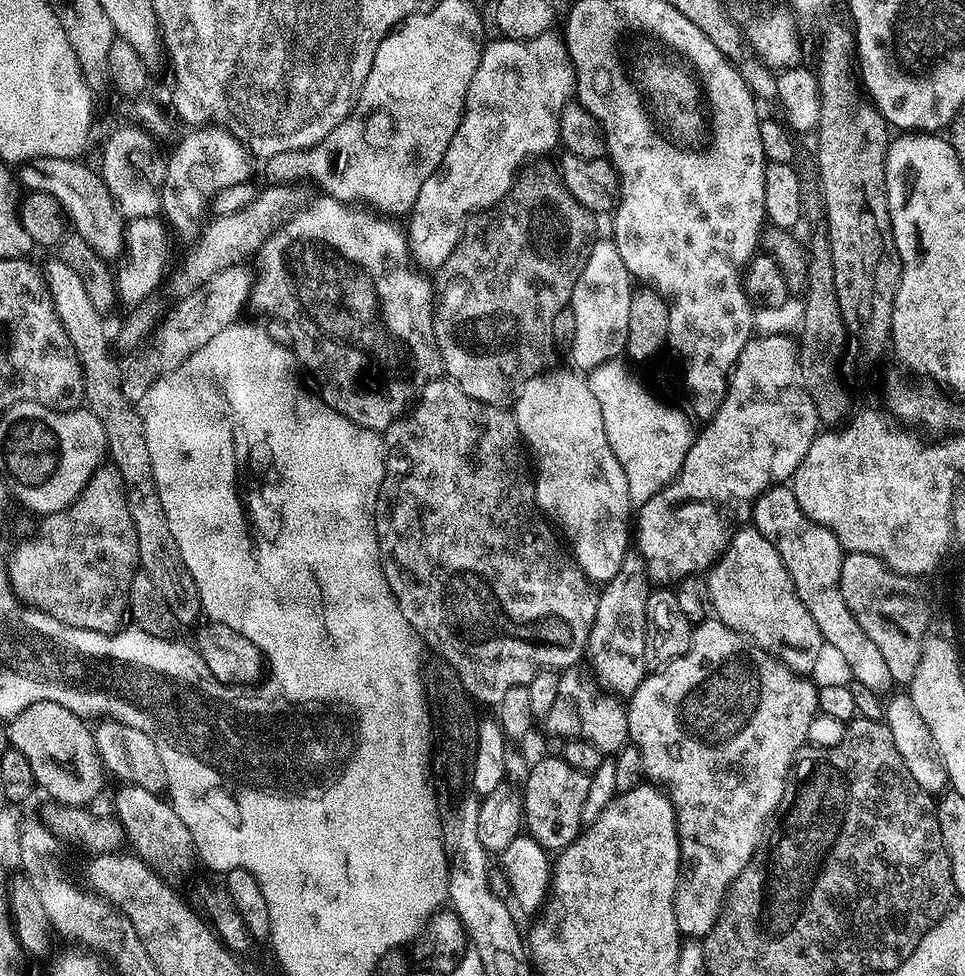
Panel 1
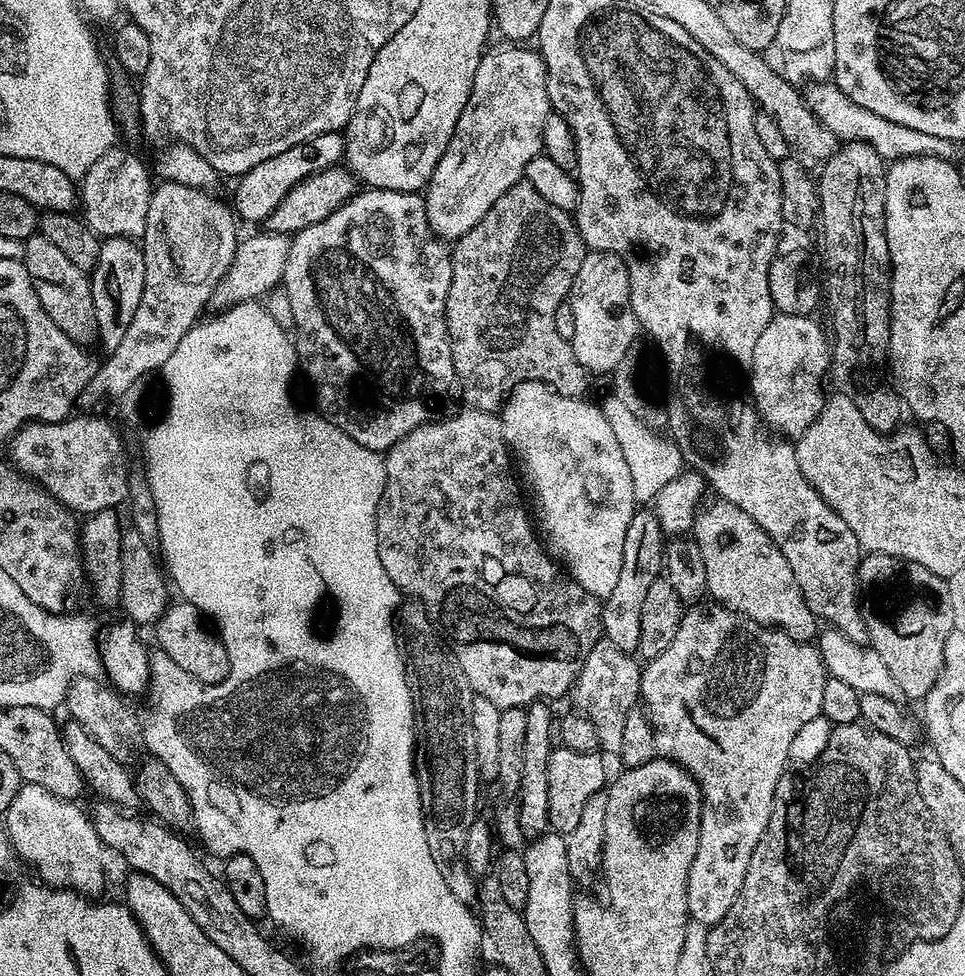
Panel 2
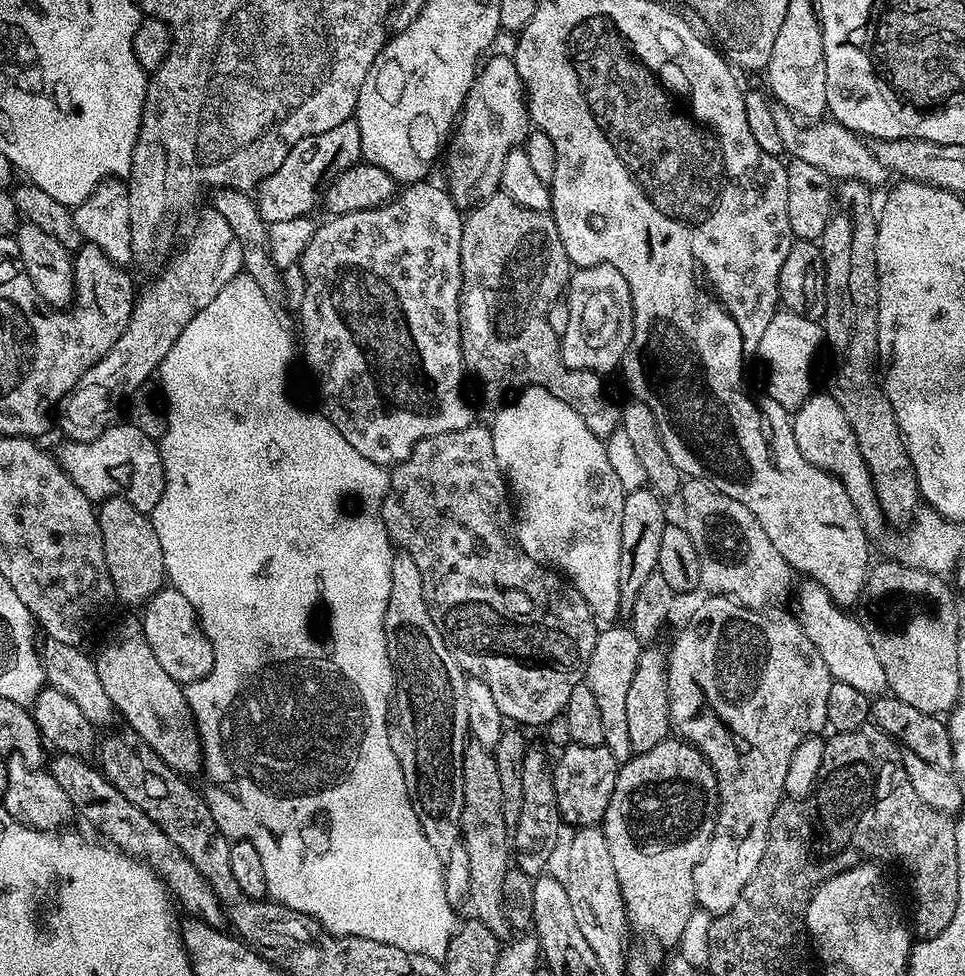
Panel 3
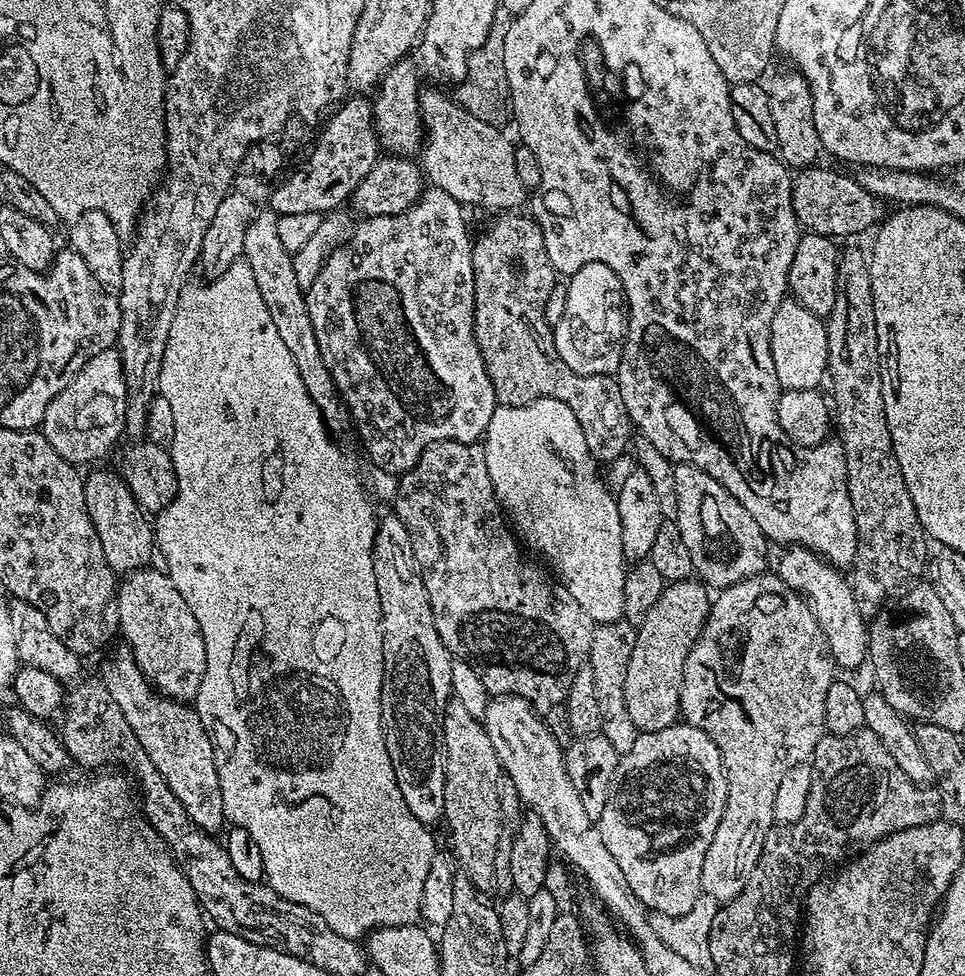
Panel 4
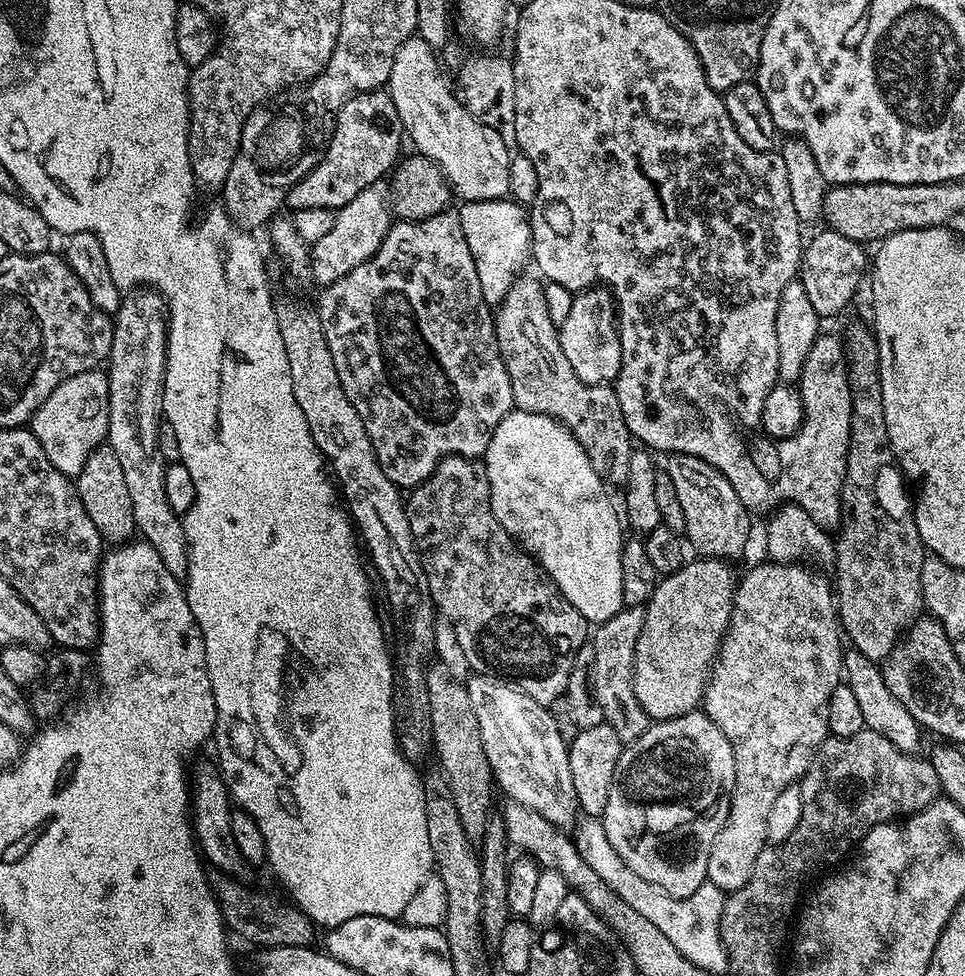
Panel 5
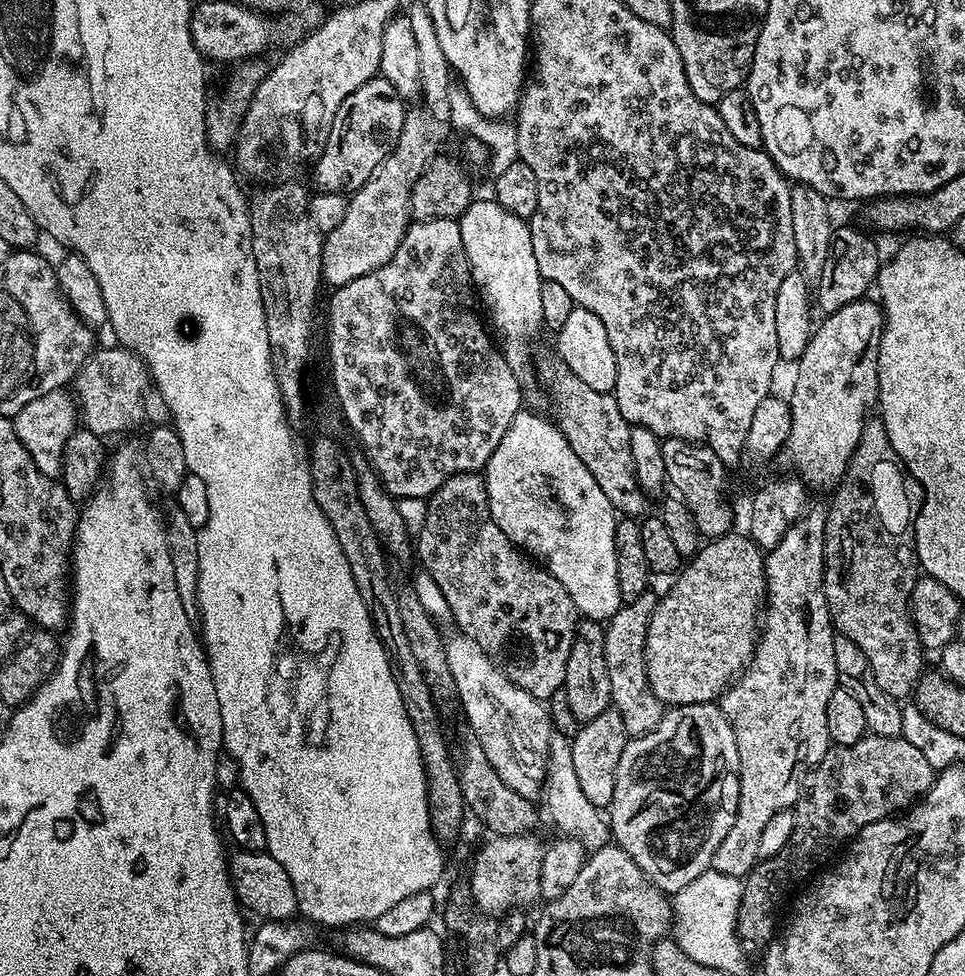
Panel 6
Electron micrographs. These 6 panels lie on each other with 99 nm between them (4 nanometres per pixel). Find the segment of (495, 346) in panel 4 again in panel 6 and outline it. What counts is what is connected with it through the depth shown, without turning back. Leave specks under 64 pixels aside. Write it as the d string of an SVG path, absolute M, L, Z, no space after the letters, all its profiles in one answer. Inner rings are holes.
M549 354L535 361L536 374L542 388L548 391L548 400L556 411L554 423L561 434L570 442L570 450L582 458L582 466L594 474L594 482L606 498L610 498L617 513L628 518L636 518L645 511L645 492L636 484L633 474L634 458L630 458L630 438L628 437L629 423L622 418L622 410L618 410L618 402L611 392L590 390L586 382L581 382L574 375L574 370L562 362L562 358Z

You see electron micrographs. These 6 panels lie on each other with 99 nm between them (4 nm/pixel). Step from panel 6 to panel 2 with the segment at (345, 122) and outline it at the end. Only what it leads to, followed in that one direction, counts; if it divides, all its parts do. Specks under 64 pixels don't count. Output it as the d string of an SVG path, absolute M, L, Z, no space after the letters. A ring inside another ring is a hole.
M327 132L321 136L316 136L307 144L290 146L290 150L282 150L282 154L274 154L266 162L258 162L258 166L247 169L239 177L236 184L236 208L234 212L237 217L240 216L250 223L256 224L267 221L274 210L306 178L310 178L315 172L321 172L327 168L335 168L344 158L344 137L340 132ZM240 215L240 216L239 216Z

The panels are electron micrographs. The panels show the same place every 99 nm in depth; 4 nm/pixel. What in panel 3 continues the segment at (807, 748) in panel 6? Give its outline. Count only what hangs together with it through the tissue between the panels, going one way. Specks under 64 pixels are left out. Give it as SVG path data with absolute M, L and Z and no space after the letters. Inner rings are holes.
M709 595L707 599L705 604L697 606L688 628L681 630L680 637L672 646L672 652L667 653L668 701L675 735L694 745L708 759L716 775L720 809L716 811L714 834L710 838L710 846L706 846L706 854L702 854L702 862L698 862L698 866L694 866L694 894L697 905L701 909L705 908L710 914L709 917L715 918L726 914L734 906L734 902L738 902L738 898L746 890L746 882L750 882L750 878L754 878L754 870L758 870L758 862L762 862L762 854L766 850L766 838L770 830L770 818L774 818L774 810L780 805L780 801L785 799L784 783L786 782L786 769L790 766L790 754L794 754L794 750L798 750L798 746L807 736L814 736L825 731L828 723L826 697L830 694L833 678L830 670L826 670L826 662L822 662L822 654L818 654L814 642L810 642L810 638L806 638L804 627L791 611L788 611L789 613L779 612L781 609L776 606L769 607L767 610L743 608L735 600L730 600L726 596ZM704 711L713 712L724 724L696 724L696 712Z

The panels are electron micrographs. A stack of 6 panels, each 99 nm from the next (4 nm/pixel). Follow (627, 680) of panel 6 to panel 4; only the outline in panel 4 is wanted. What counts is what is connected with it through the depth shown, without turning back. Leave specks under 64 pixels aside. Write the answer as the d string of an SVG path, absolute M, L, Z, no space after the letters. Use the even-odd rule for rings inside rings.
M626 619L596 624L592 630L590 654L586 664L594 670L594 690L598 694L598 710L602 714L599 735L614 745L617 754L625 756L631 750L638 735L634 722L626 710L626 666L630 666L630 654L634 654L637 625Z

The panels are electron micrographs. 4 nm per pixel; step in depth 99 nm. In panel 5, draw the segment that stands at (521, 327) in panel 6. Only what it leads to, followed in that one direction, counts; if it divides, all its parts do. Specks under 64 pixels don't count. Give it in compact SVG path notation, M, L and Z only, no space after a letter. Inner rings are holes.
M511 198L464 202L458 211L462 234L466 234L466 246L470 246L470 258L474 258L474 270L478 270L484 300L489 306L499 306L510 286L525 271L524 263L530 260L532 225L529 213L525 205Z

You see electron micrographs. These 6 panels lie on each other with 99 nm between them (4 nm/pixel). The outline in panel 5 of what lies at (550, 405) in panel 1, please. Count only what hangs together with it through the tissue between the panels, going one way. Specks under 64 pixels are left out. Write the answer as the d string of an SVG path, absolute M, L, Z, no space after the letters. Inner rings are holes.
M513 410L506 418L502 418L502 422L498 422L498 426L490 438L490 446L484 451L482 463L488 475L490 506L494 510L494 518L498 518L502 530L506 530L506 534L510 534L513 540L544 569L548 577L556 583L560 593L570 602L570 606L574 606L574 610L578 610L578 614L582 614L589 625L595 626L614 618L614 614L618 614L621 608L625 607L622 598L622 550L624 549L626 532L622 527L621 513L618 508L618 513L616 513L616 508L612 505L611 498L608 497L607 490L609 491L609 489L606 487L606 482L594 470L594 466L590 466L590 458L586 458L586 450L582 450L578 438L574 438L574 434L566 425L546 414Z

